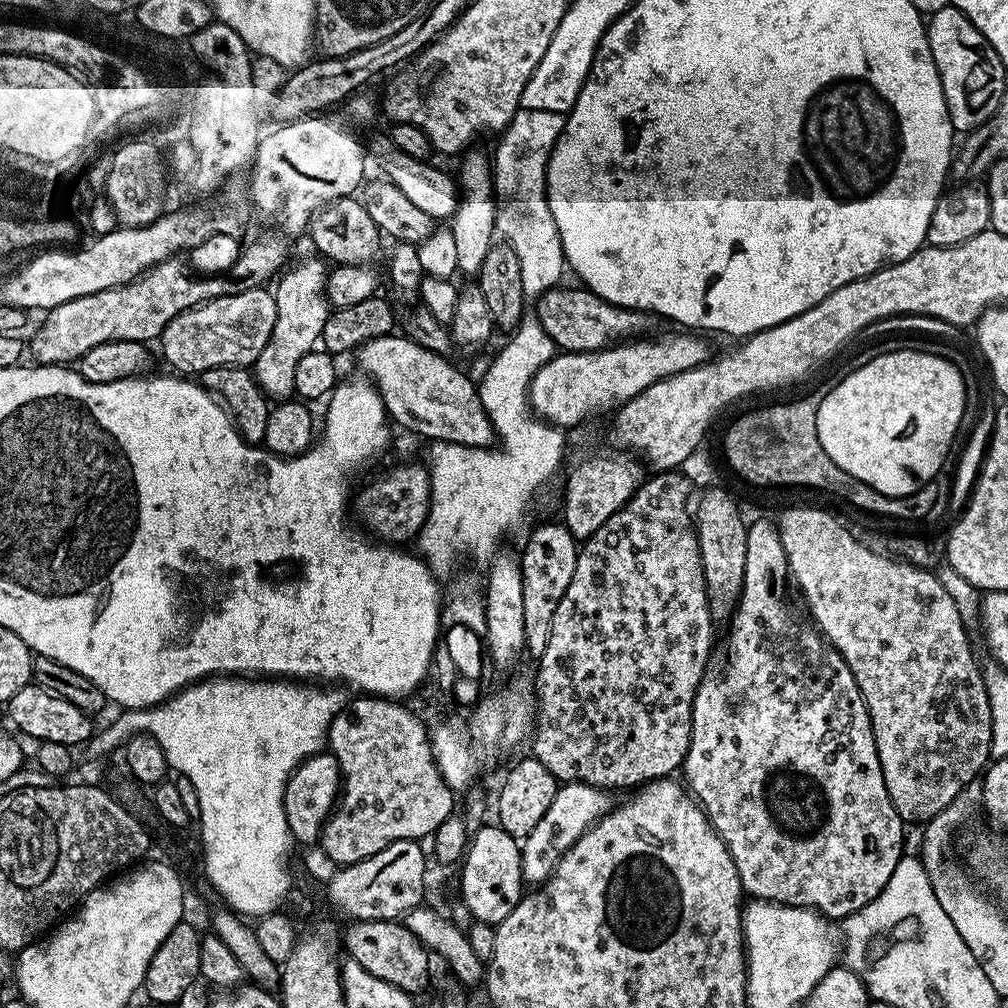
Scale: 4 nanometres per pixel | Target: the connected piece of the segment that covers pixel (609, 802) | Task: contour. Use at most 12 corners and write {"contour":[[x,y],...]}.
{"contour":[[561,783],[522,842],[525,885],[539,886],[614,807],[613,793]]}

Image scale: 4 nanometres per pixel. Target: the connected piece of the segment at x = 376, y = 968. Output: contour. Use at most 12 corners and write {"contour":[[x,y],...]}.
{"contour":[[358,920],[347,955],[409,994],[427,986],[430,953],[405,924]]}

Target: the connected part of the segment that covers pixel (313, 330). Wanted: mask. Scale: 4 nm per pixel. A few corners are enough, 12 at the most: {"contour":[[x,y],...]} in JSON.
{"contour":[[330,268],[279,277],[274,330],[254,368],[291,374],[321,343]]}

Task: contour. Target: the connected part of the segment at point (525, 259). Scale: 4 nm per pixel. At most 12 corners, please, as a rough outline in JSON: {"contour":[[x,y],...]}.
{"contour":[[521,107],[499,137],[495,185],[524,212],[497,231],[525,299],[557,287],[564,251],[547,199],[560,112]]}

